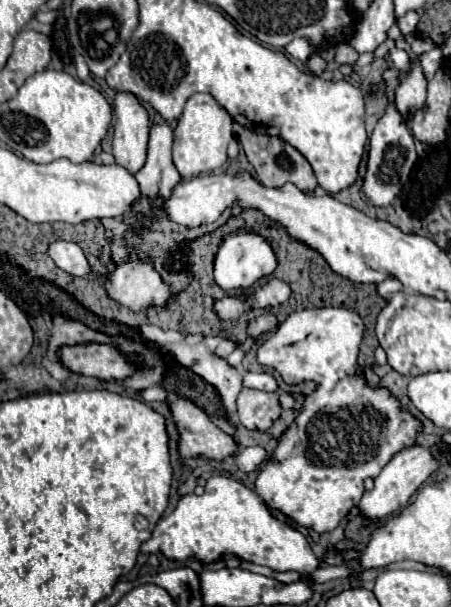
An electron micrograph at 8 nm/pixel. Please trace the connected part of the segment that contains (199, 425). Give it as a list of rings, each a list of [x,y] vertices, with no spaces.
[[[187,399],[167,401],[173,421],[179,431],[177,451],[181,457],[207,457],[223,461],[233,455],[235,441],[231,435],[215,427],[203,409],[193,405]]]

